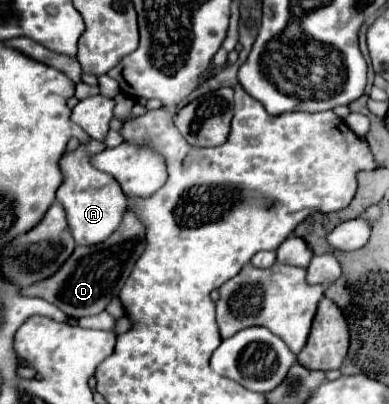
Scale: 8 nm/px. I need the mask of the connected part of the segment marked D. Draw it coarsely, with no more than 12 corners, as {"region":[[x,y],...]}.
{"region":[[128,210],[110,238],[76,246],[24,288],[74,320],[96,316],[144,250]]}

